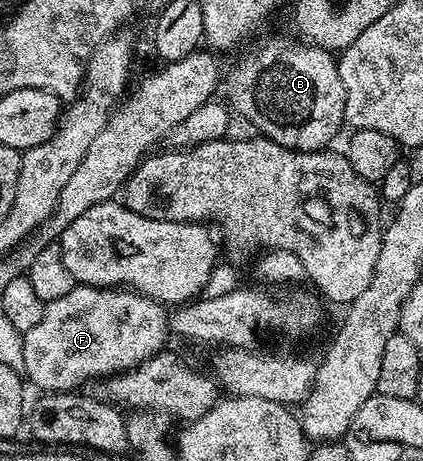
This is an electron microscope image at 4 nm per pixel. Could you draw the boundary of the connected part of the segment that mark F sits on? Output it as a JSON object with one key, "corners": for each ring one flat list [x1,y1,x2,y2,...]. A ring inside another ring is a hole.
{"corners":[[76,284,70,295,54,299,44,306,44,314,35,327,23,333,23,358,25,369,23,376,40,388,40,391,72,391,83,381,92,381,111,377,114,373,123,373,141,365,155,353,165,348,164,340,170,337,169,310,153,297,127,287,97,287]]}

